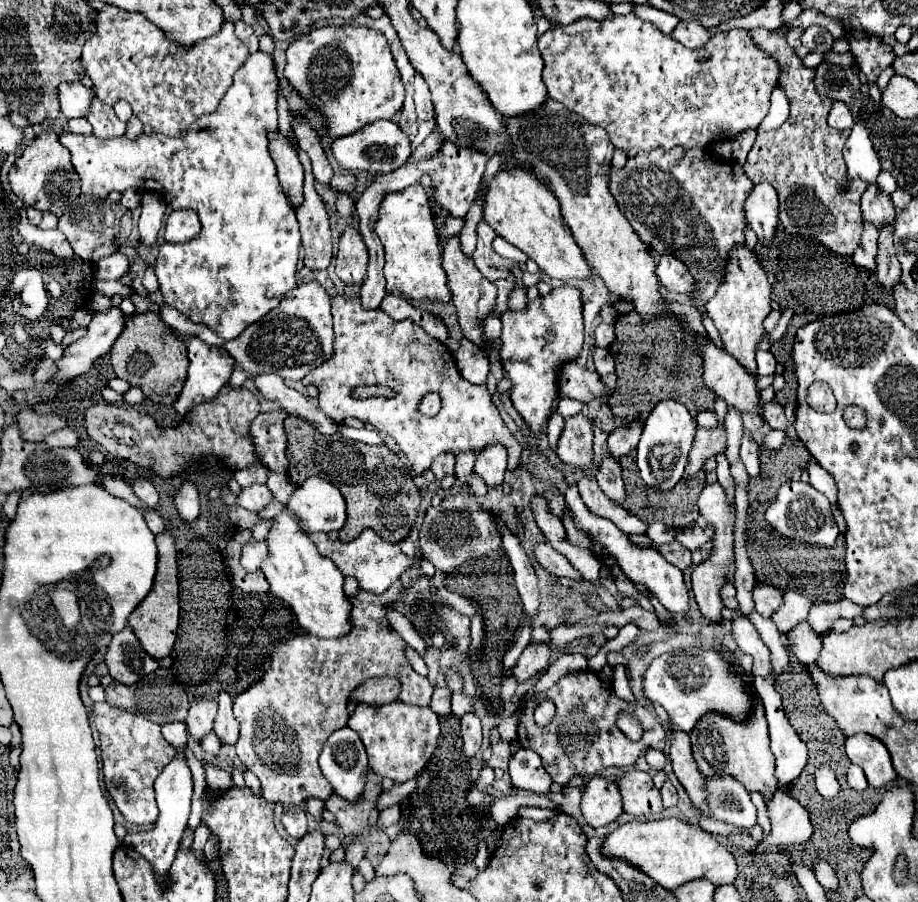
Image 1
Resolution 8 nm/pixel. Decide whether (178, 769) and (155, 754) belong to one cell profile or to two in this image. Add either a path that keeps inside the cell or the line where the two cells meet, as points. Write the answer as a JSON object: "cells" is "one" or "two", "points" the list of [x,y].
{"cells":"two","points":[[157,820],[159,810],[156,802],[154,782],[162,773],[162,770],[172,760],[175,760],[177,756],[177,750],[162,736],[161,725]]}

